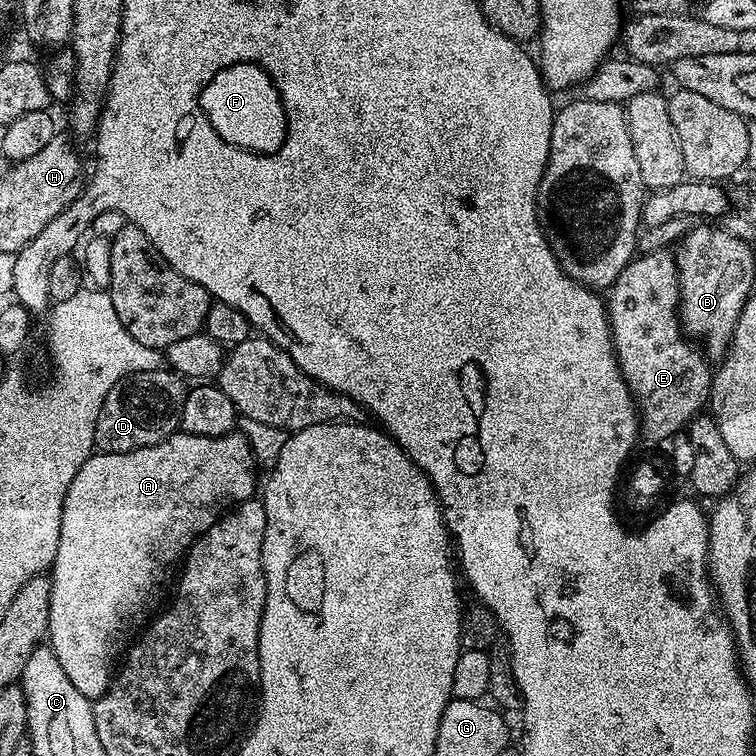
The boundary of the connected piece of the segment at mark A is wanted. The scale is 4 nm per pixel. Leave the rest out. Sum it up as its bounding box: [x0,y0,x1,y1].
[47,430,257,702]

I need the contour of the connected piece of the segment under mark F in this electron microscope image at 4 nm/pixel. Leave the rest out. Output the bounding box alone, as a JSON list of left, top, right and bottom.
[200,62,288,156]

